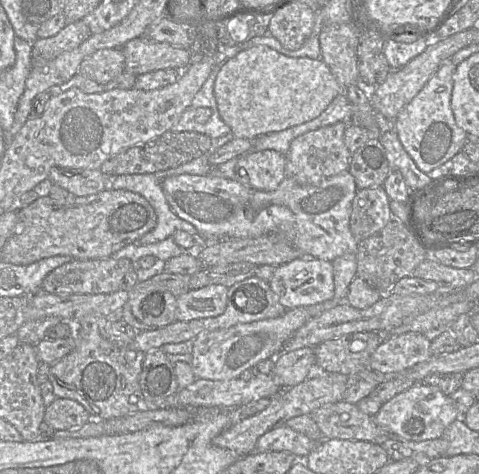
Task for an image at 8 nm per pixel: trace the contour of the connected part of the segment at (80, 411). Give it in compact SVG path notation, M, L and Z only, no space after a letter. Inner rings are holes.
M57 398L46 407L44 421L55 431L72 430L82 427L91 420L90 413L78 402Z

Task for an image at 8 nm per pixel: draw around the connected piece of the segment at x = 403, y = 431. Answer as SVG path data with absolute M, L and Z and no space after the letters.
M420 382L384 403L374 420L391 436L409 441L425 441L441 438L448 426L460 417L450 396L435 386Z

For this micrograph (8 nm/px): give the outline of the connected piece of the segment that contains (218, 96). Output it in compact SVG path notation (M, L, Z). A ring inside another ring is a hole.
M266 45L253 46L228 58L219 67L214 84L214 96L220 117L230 127L233 137L249 140L316 118L340 93L339 83L322 59L288 57Z

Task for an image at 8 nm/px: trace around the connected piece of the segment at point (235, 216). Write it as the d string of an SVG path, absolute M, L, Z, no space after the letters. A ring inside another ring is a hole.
M347 170L314 185L301 185L286 176L274 191L260 191L237 181L217 177L181 174L162 181L162 190L173 212L192 224L205 239L256 238L264 235L280 237L304 256L332 262L345 254L358 251L358 241L350 230L352 201L358 191L354 177Z

